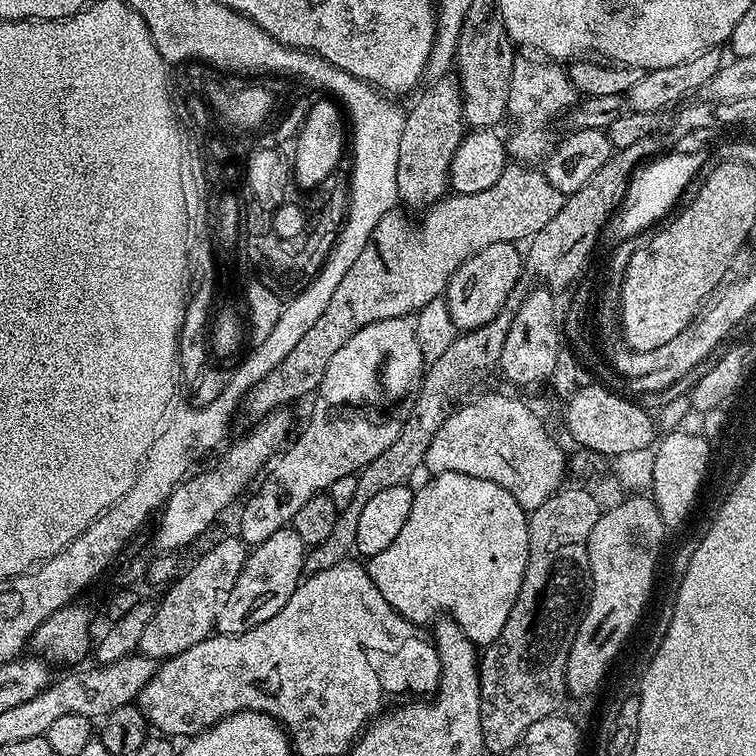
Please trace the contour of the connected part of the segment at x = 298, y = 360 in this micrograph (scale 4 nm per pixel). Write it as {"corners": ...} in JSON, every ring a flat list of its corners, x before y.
{"corners":[[512,162,505,168,502,178,487,190,478,190,478,194,445,195,423,213,420,228,411,224,400,210,387,212,378,226,374,226,372,243,358,254,354,266,346,270,346,278,342,278,338,290,334,290,322,318,314,322,314,327,300,339,298,346,294,346,260,384,244,395,242,412,250,421,257,422,276,409,292,405,294,400,311,397,320,387,330,358,334,358,362,326,386,318,412,316,426,306,426,302,441,299,448,280,462,262,486,250,486,246,494,246,494,242,527,241,554,219,565,199,565,193,560,192,558,186,550,186,543,171]]}

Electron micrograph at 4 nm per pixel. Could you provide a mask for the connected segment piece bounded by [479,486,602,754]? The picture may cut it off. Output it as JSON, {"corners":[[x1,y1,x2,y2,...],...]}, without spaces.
{"corners":[[561,487,552,493,542,506,531,509,528,518,528,561,526,562,526,574,522,578,522,586,518,590,518,598,512,607,512,617,506,618,506,626,502,626,502,634,491,641,483,649,480,661,480,717,482,718,482,738,484,739,485,749,489,753,500,752,506,754,516,743,523,738,526,730,534,726,542,718,553,715,556,708,563,702,564,696,568,692,568,683,566,682,566,662,570,658,570,646,574,646,574,638,578,634,578,626,584,617,584,611,588,608,588,597,592,594,592,575,590,574,590,562,588,561,588,543,590,542,590,530,594,530,594,522,598,522,602,511,602,504,599,504,590,493,584,488]]}

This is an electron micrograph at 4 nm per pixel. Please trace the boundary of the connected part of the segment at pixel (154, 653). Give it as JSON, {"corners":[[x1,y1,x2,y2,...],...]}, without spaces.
{"corners":[[221,535,216,543,203,549,200,557,192,565,185,567,173,582,167,585,165,594,156,604,154,618,146,626,146,634,142,634,138,652,149,656,157,662,182,654,182,650,190,650,190,646,198,646,205,638,213,635,216,619,230,594,234,590,234,582,238,582,238,574,242,574,242,566,246,566,249,545,239,535]]}

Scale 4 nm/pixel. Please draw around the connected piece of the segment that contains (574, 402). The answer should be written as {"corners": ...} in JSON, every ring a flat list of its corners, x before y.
{"corners":[[592,382,579,387,563,406,564,424,568,427,569,434,580,443,577,445,581,449,597,457,615,458,622,454,630,454,630,450,651,448,657,439,658,429,651,411,648,413,646,409,631,404,626,397,619,396,608,388,599,388]]}

